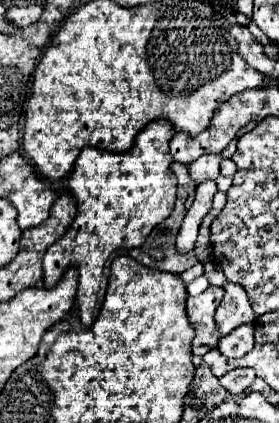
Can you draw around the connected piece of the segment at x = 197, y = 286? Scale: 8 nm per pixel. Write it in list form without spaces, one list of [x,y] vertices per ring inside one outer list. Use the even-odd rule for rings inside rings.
[[[199,276],[199,278],[195,278],[193,282],[187,284],[187,292],[189,292],[189,296],[197,296],[197,294],[201,294],[201,292],[207,290],[207,288],[209,288],[209,280],[207,280],[205,276]]]

